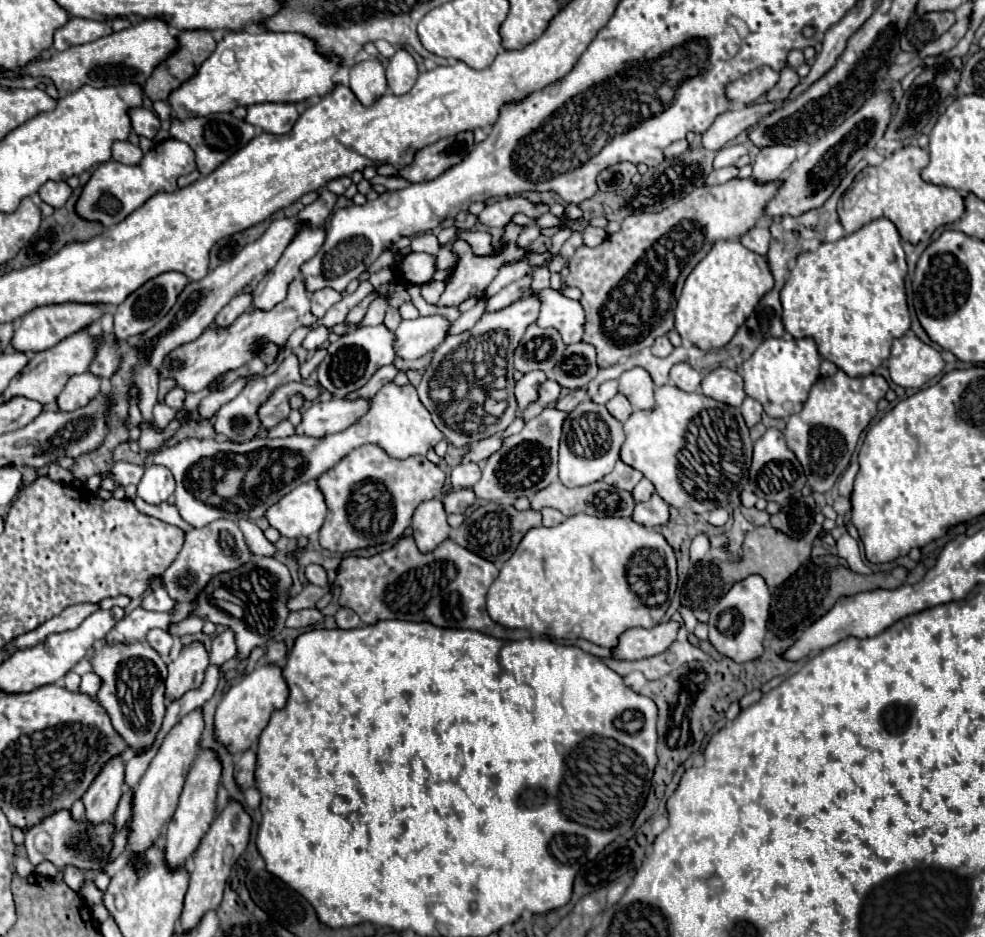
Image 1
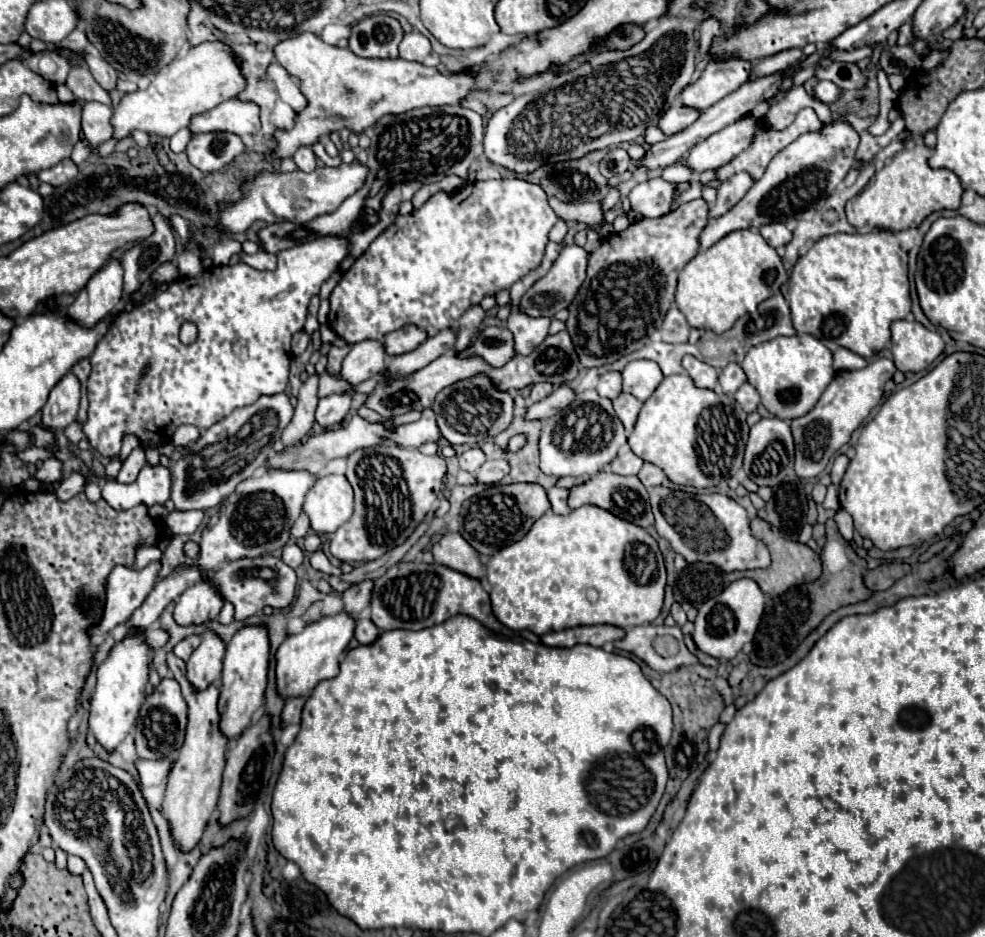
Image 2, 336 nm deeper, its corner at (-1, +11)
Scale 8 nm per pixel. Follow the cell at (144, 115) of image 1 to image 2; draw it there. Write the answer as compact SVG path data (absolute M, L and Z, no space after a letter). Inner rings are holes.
M85 52L85 64L87 68L91 70L93 78L105 88L105 90L113 90L115 88L115 82L117 82L117 72L99 56L99 54L91 54L91 52Z

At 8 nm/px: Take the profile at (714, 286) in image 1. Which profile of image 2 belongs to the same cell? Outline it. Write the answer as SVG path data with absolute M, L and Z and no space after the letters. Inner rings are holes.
M735 230L689 260L679 274L675 302L693 328L721 334L733 328L743 314L757 311L759 302L779 292L787 280L789 274L779 254L757 230Z

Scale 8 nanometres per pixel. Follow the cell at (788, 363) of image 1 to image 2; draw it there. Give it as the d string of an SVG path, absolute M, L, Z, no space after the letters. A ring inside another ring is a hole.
M795 334L789 338L773 338L771 342L761 342L745 354L741 366L749 384L759 392L763 406L785 422L807 414L835 376L831 350L809 334Z

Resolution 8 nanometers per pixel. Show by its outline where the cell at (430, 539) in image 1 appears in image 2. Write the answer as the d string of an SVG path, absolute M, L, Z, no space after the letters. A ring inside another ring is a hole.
M447 534L433 546L433 556L437 564L443 564L451 570L459 570L469 578L483 578L483 566L475 548L467 546L461 534Z

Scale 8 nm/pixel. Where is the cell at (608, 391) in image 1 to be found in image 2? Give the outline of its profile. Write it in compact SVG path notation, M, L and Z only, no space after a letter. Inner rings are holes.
M605 372L599 378L597 392L603 394L603 398L609 398L609 400L617 398L621 394L621 372Z

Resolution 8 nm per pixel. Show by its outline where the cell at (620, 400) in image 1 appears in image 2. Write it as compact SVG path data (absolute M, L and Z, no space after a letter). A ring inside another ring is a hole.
M619 394L619 398L613 400L613 408L615 408L615 412L617 412L617 416L619 416L619 420L623 422L623 426L625 426L627 432L633 430L641 406L643 406L643 402L639 402L639 400L637 400L635 396L631 396L631 394Z

